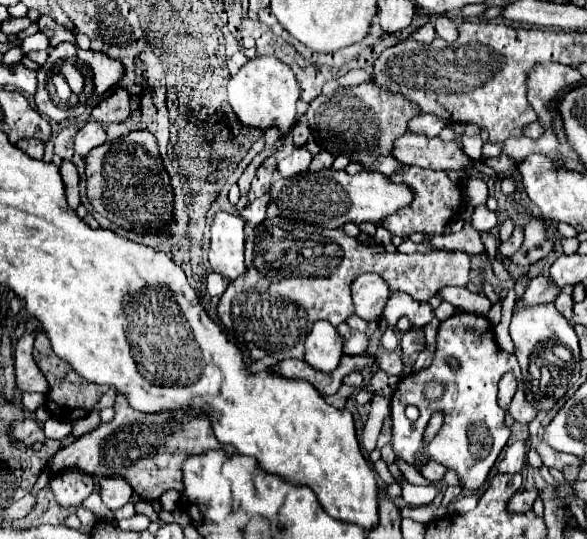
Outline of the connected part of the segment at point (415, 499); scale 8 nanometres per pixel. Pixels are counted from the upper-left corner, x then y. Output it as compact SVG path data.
M391 463L389 465L389 471L393 473L393 477L395 477L395 481L401 485L401 497L409 503L409 505L415 505L415 507L419 507L419 505L429 505L429 503L433 503L433 499L439 495L439 487L437 485L429 485L429 487L419 487L419 485L411 485L405 477L403 477L403 473L401 473L401 469L395 465L395 463Z

